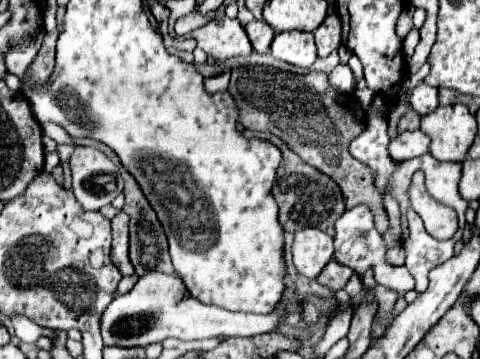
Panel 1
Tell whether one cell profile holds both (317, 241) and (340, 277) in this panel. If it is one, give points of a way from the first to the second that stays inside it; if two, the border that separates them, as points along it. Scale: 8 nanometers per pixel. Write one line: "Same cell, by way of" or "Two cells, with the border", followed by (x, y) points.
Two cells, with the border (316, 279), (318, 274), (326, 267), (326, 264), (333, 259)

